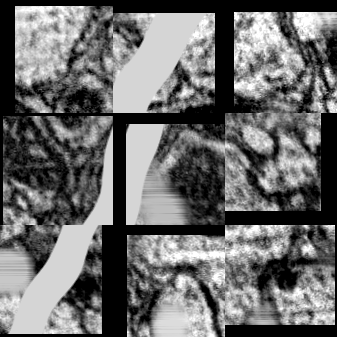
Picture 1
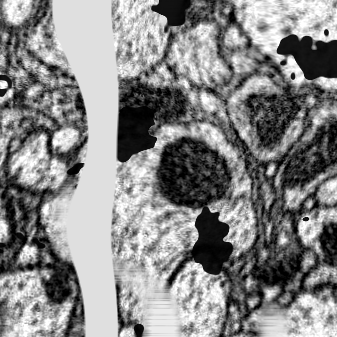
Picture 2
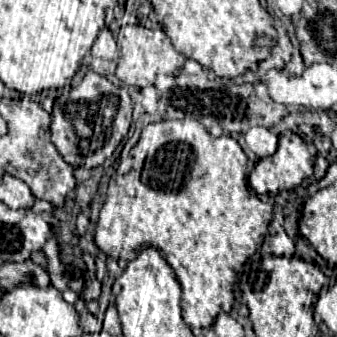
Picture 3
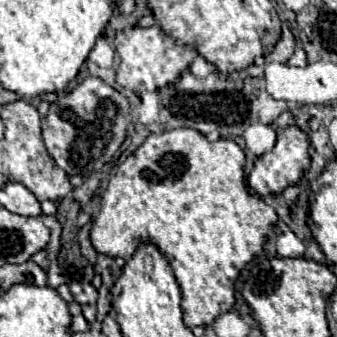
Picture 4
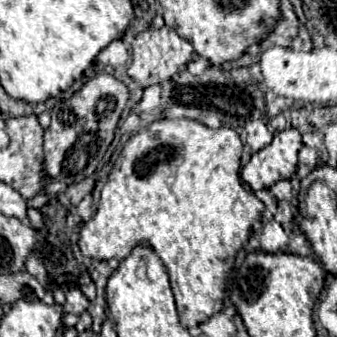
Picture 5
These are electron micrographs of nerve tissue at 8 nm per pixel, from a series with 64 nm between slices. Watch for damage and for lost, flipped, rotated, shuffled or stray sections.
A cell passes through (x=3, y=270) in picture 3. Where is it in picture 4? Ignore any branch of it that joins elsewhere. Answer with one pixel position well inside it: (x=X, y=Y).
(x=29, y=274)

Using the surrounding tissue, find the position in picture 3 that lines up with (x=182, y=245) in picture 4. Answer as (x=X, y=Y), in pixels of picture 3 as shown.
(x=182, y=246)

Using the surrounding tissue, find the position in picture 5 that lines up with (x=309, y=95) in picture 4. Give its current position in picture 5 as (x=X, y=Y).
(x=308, y=94)

